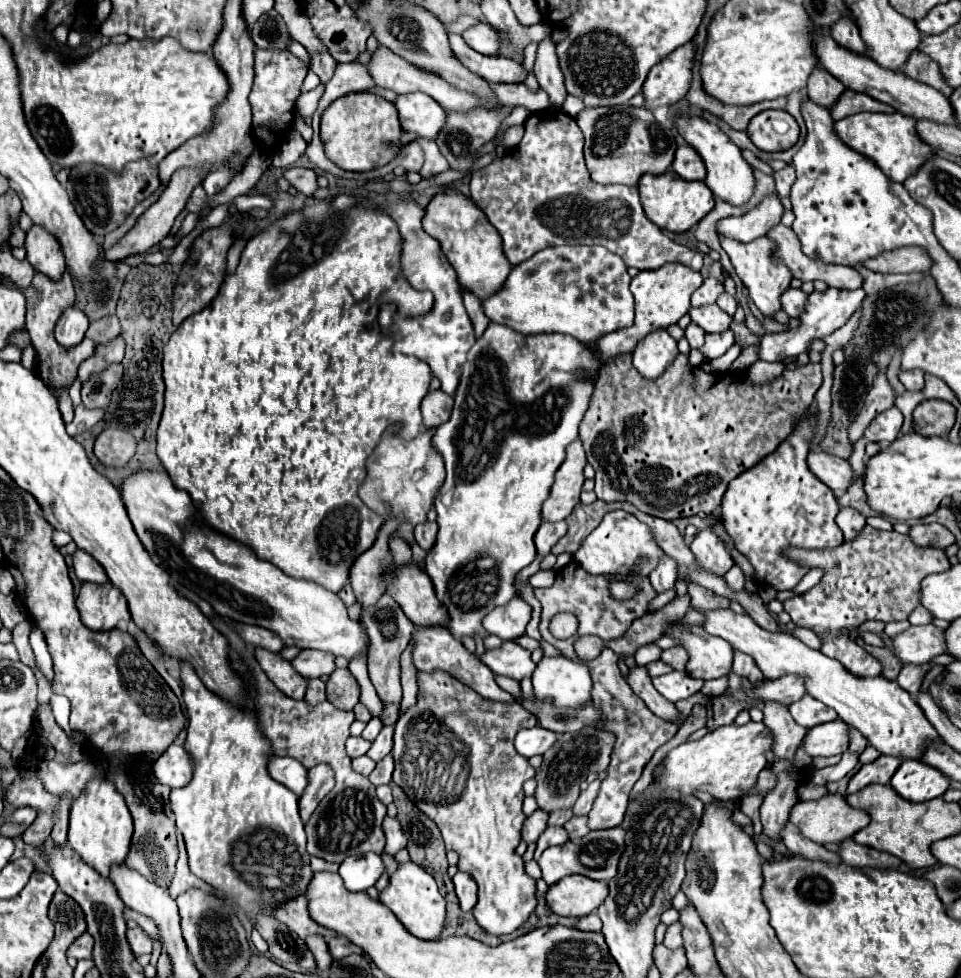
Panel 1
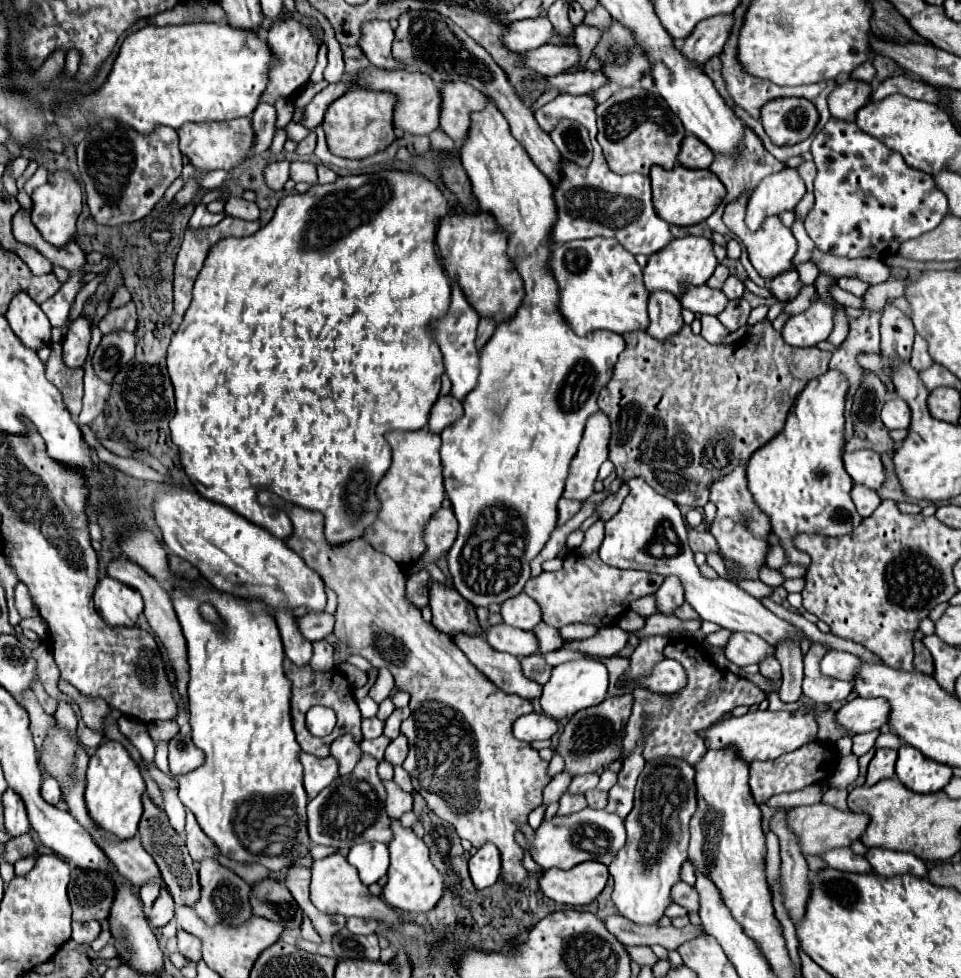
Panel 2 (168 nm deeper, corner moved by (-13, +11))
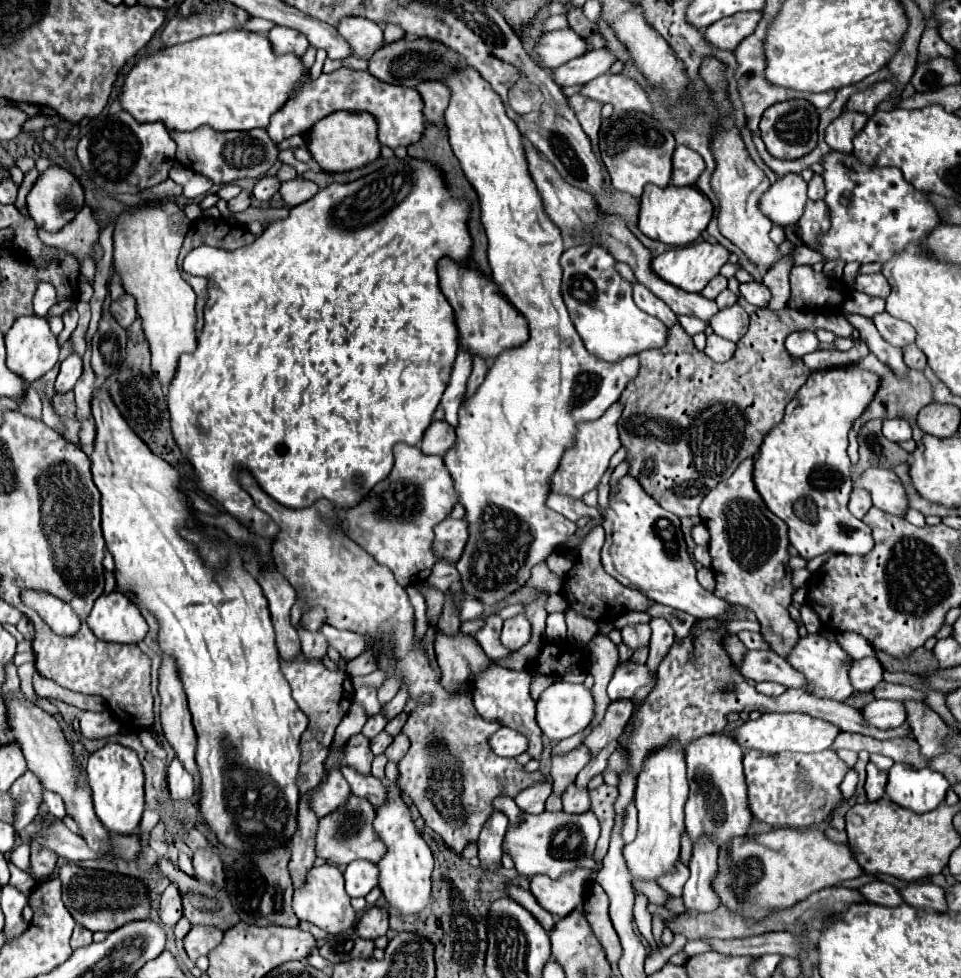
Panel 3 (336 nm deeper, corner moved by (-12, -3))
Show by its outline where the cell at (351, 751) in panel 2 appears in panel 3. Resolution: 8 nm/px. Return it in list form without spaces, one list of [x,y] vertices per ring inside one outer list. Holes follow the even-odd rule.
[[[362,733],[352,735],[348,739],[348,747],[346,747],[346,765],[354,767],[356,771],[362,773],[370,773],[370,763],[372,763],[374,755],[370,751],[370,741],[368,737],[364,737]]]

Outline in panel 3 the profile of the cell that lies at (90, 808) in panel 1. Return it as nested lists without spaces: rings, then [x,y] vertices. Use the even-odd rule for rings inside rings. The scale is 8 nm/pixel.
[[[108,743],[90,755],[86,773],[92,789],[94,809],[102,825],[120,835],[130,835],[136,831],[144,811],[144,771],[136,751],[118,743]]]

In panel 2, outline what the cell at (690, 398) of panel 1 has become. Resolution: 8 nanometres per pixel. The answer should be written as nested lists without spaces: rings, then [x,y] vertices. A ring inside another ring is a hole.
[[[767,319],[731,345],[711,345],[701,335],[693,335],[687,325],[665,343],[647,337],[645,331],[623,333],[623,339],[625,349],[613,369],[613,377],[597,399],[599,409],[611,421],[609,459],[617,465],[615,473],[619,479],[643,477],[657,493],[689,507],[703,507],[717,479],[729,475],[739,465],[747,465],[757,449],[783,431],[793,401],[807,381],[827,373],[831,359],[829,351],[813,347],[791,349]]]

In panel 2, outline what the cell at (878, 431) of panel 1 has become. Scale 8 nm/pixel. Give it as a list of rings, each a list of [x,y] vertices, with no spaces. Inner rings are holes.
[[[893,397],[883,405],[881,421],[887,429],[907,429],[911,423],[911,409],[901,397]]]

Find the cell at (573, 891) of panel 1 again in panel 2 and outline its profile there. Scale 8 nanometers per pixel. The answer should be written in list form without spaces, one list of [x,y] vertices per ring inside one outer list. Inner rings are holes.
[[[585,861],[569,871],[549,869],[541,873],[541,891],[555,903],[581,907],[595,901],[607,883],[607,865],[599,861]]]

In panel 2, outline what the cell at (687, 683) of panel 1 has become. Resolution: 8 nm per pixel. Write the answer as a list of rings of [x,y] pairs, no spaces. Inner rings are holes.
[[[663,659],[659,665],[655,665],[653,675],[647,677],[647,681],[639,681],[643,687],[655,693],[679,693],[681,689],[687,687],[687,675],[685,669],[673,661],[673,659]]]

